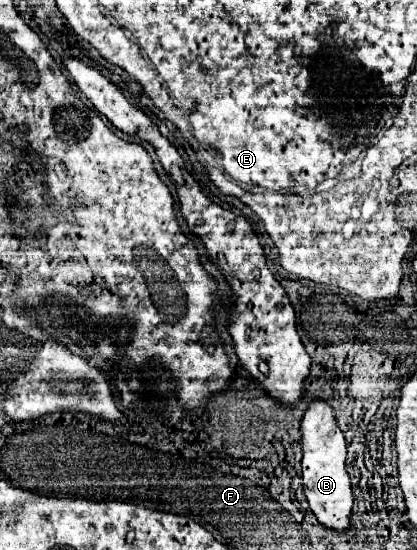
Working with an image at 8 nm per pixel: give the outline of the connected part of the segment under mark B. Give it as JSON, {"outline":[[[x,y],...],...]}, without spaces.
{"outline":[[[311,402],[303,422],[301,422],[301,434],[303,434],[303,488],[305,498],[309,498],[309,508],[315,514],[315,518],[335,532],[347,532],[349,530],[349,518],[353,508],[353,492],[349,484],[349,474],[345,470],[345,438],[339,430],[333,410],[327,402]]]}

